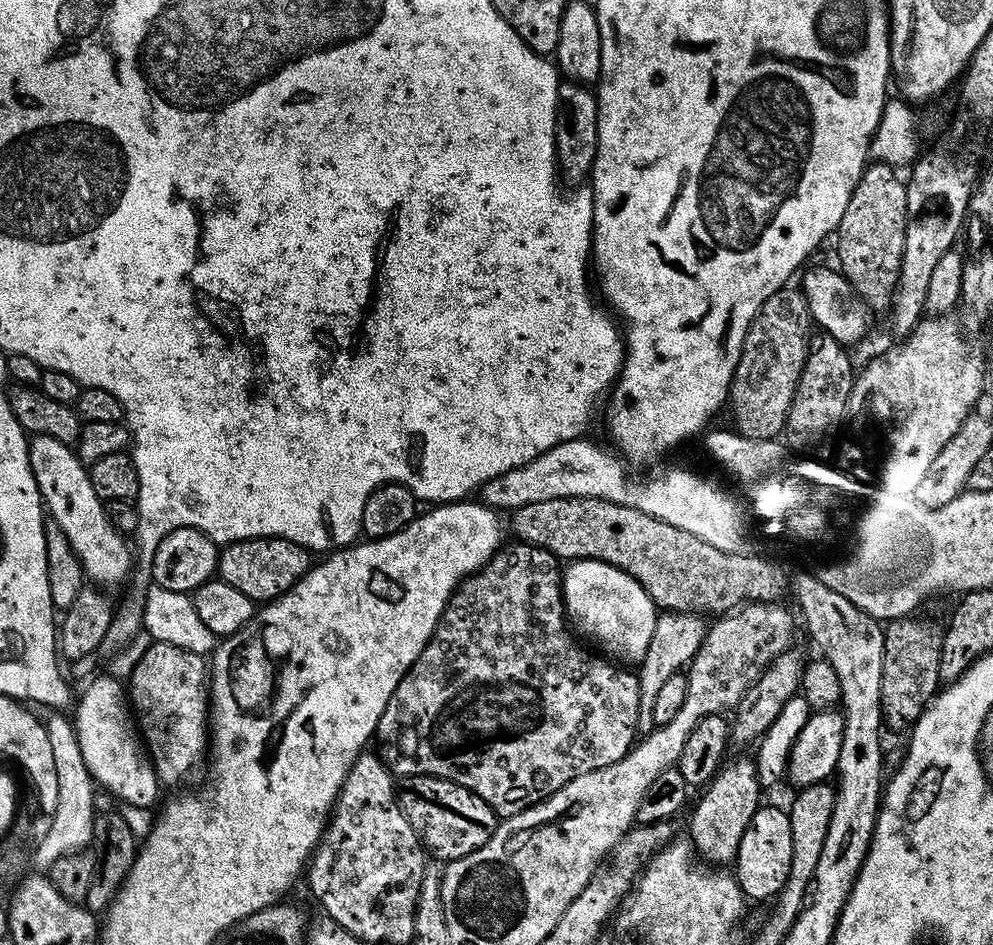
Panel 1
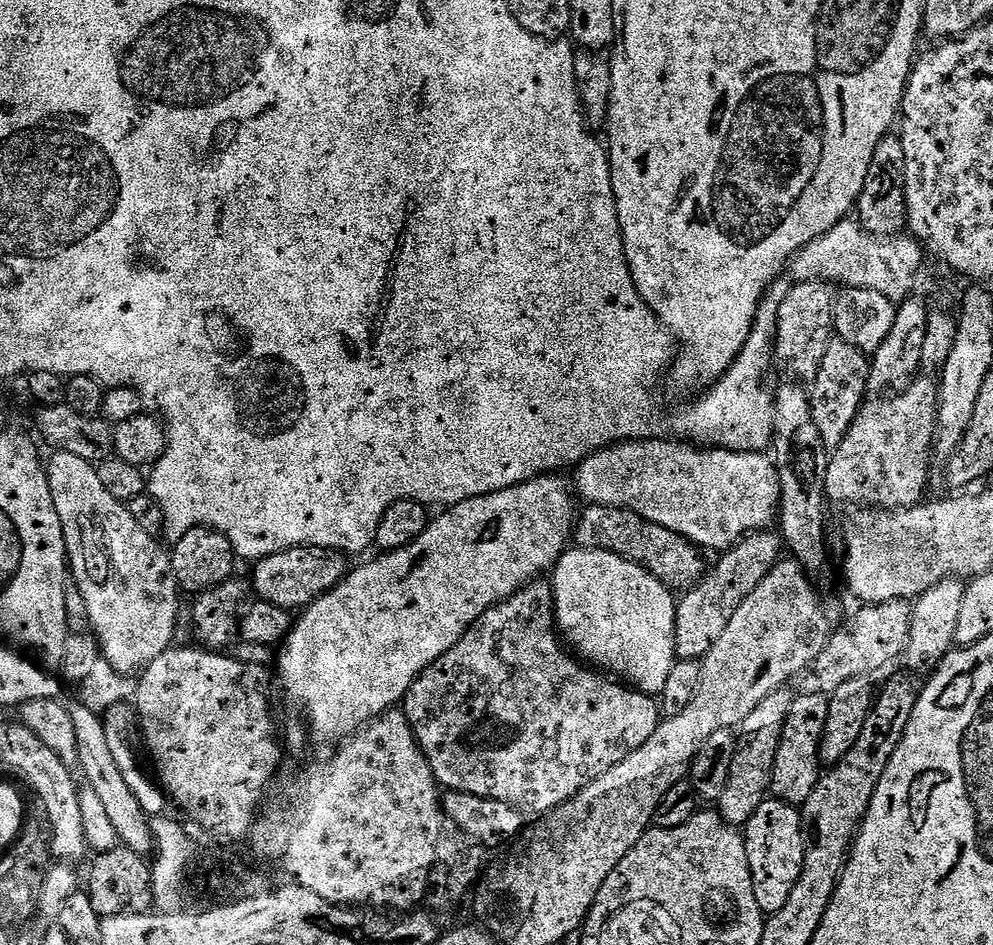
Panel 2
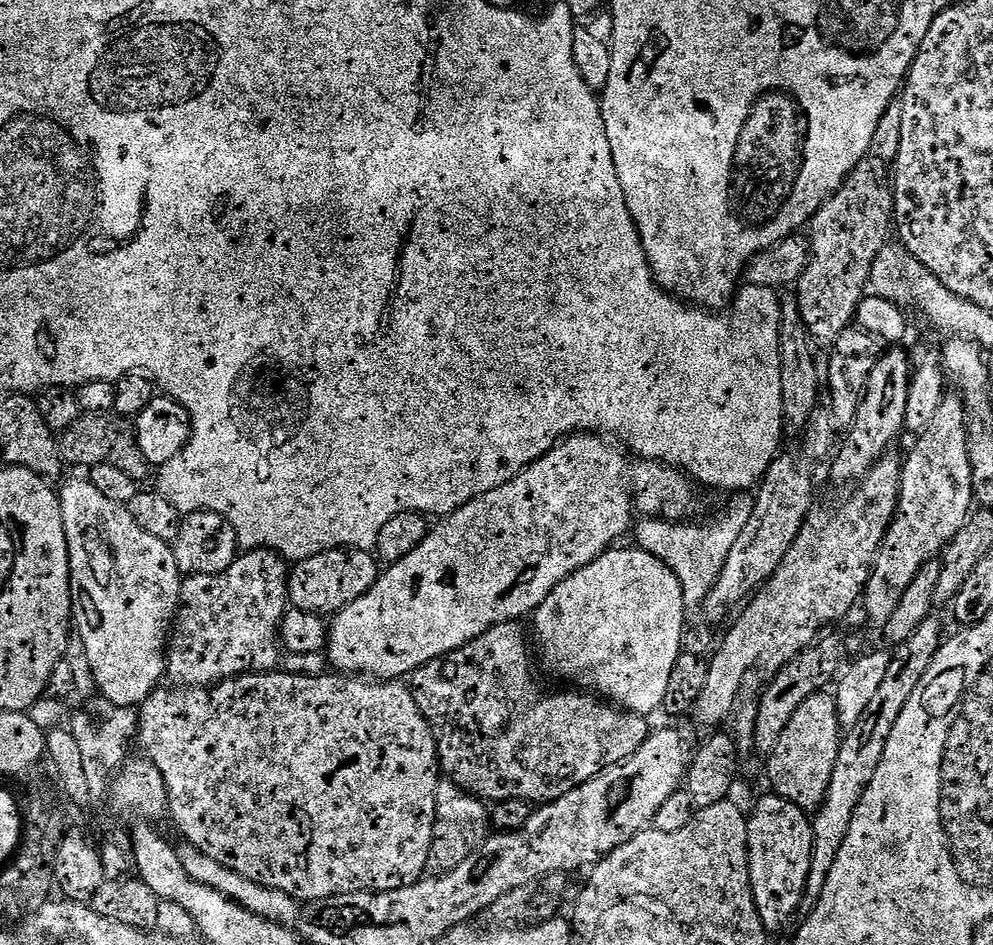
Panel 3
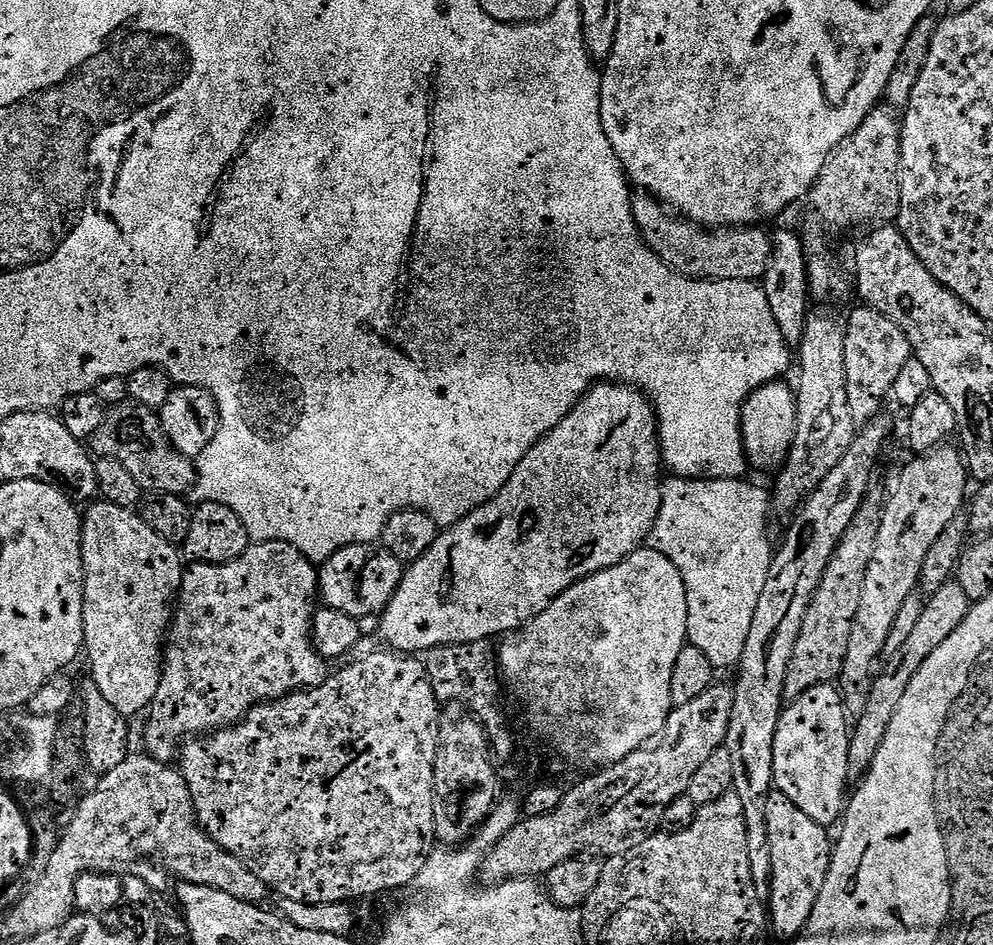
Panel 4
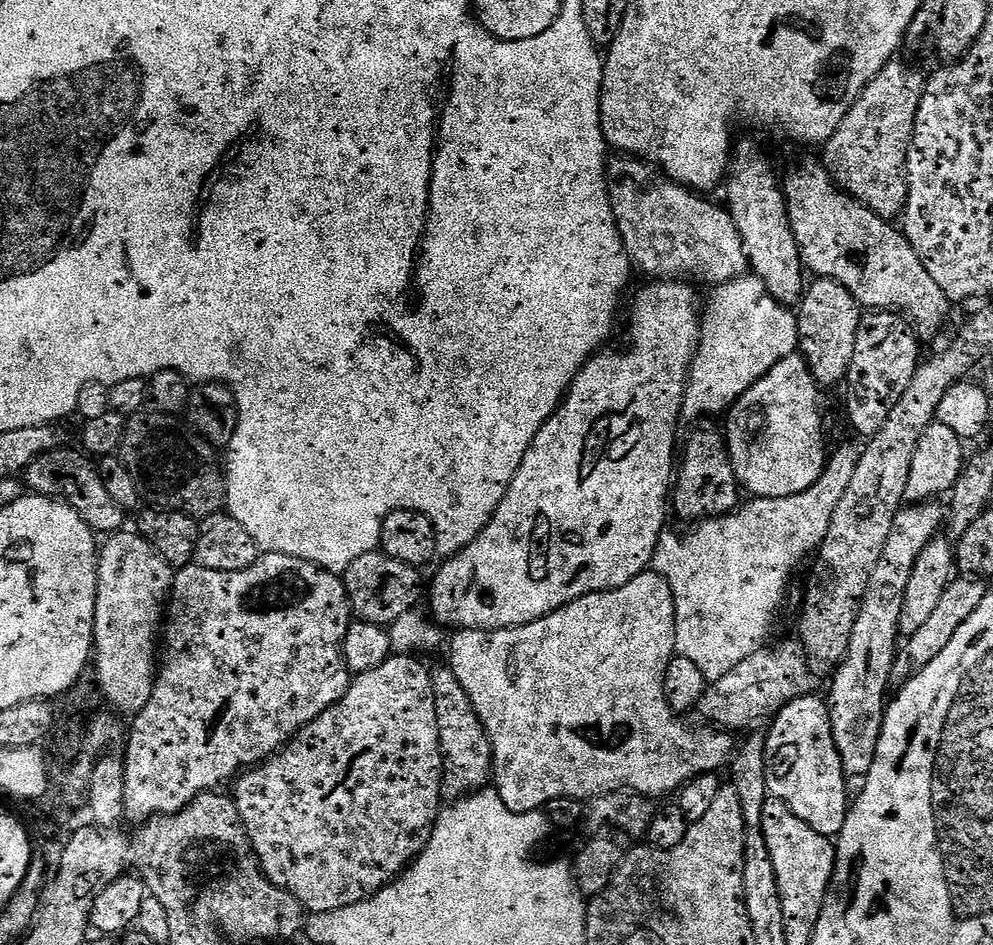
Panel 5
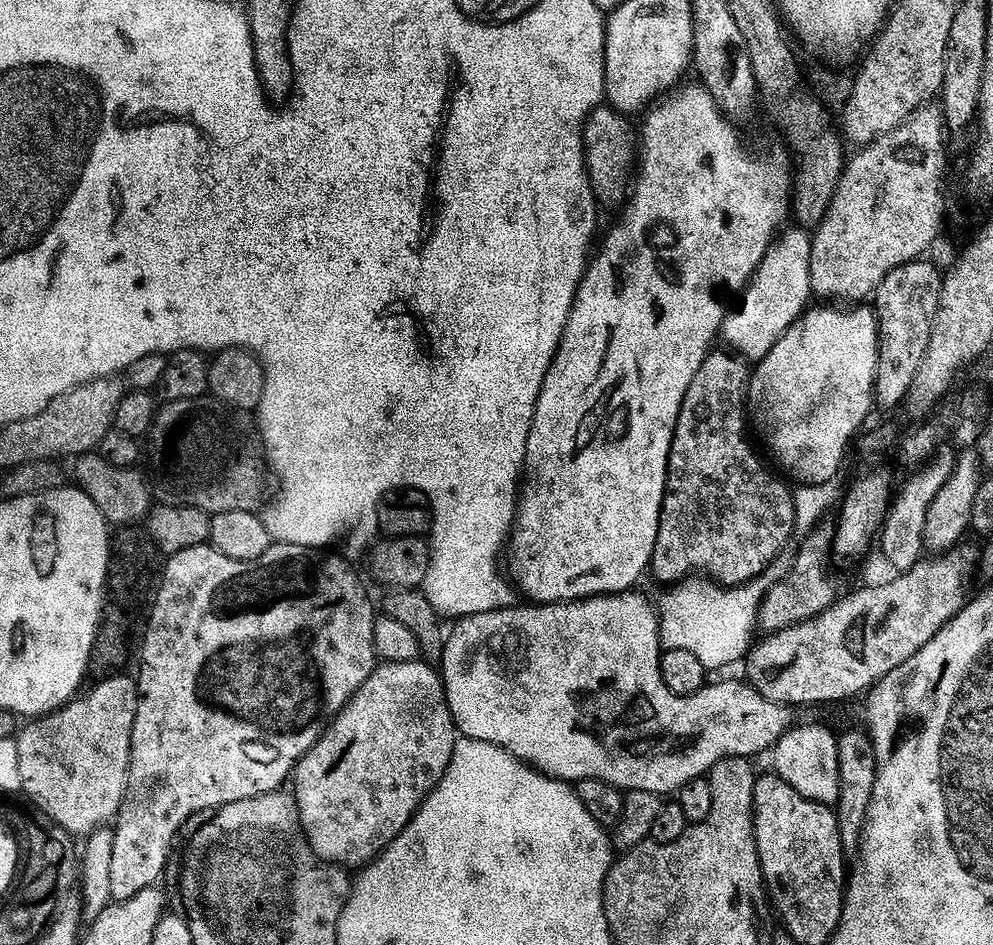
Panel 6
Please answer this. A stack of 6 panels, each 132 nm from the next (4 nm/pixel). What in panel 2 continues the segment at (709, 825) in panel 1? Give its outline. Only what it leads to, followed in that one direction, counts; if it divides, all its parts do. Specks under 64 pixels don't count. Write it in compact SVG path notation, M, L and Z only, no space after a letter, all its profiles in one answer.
M787 687L772 692L738 725L734 758L730 762L730 774L726 778L726 786L718 801L720 817L730 825L743 826L758 810L758 806L769 795L772 782L772 767L778 754L778 746L782 742L782 734L786 726L786 718L790 714L790 706L794 699Z

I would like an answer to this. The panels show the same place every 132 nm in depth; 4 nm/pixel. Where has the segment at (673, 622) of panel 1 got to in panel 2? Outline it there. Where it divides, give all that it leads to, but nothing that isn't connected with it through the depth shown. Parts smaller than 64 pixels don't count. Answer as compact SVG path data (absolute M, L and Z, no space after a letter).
M759 530L750 532L738 544L733 544L731 548L723 553L724 556L716 565L709 567L704 575L700 577L700 583L687 589L679 597L676 605L676 655L682 660L700 660L708 653L708 649L718 642L722 630L734 618L738 606L754 589L770 574L770 570L775 564L779 564L782 559L782 537L776 530Z

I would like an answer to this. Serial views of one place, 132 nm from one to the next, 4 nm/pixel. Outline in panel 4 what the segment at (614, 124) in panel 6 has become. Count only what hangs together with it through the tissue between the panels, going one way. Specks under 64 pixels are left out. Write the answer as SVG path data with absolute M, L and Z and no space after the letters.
M648 194L633 195L632 214L646 246L676 272L693 280L763 281L772 257L772 239L763 227L705 230L666 210L665 205Z

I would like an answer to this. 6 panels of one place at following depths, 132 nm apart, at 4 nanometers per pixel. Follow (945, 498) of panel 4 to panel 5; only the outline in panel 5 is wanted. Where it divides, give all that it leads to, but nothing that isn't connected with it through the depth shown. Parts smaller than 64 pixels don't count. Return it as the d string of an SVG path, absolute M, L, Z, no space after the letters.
M924 504L903 508L895 513L892 531L884 542L882 555L871 569L864 599L860 602L860 610L856 613L856 621L848 639L848 650L839 661L840 669L833 674L832 689L826 695L834 746L838 746L844 774L849 778L867 776L874 762L884 721L886 697L889 695L888 674L892 670L892 663L898 660L896 631L900 628L900 611L903 613L906 608L904 591L908 572L918 553L937 531L934 509Z

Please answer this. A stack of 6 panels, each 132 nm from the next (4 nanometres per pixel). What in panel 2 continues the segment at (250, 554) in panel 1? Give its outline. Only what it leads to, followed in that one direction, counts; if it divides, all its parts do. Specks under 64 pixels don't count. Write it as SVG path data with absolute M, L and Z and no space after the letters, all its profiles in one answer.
M287 548L276 554L270 554L255 561L251 565L252 580L250 588L259 599L270 602L279 608L303 610L315 602L320 596L325 596L334 585L340 583L350 571L349 557L343 552L335 552L329 548Z

